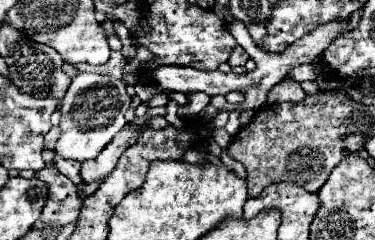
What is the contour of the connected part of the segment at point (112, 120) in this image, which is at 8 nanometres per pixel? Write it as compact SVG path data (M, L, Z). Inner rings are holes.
M77 74L61 100L61 138L55 146L55 154L85 162L97 158L97 154L113 140L113 136L127 124L125 110L131 98L127 96L125 82L101 74Z

